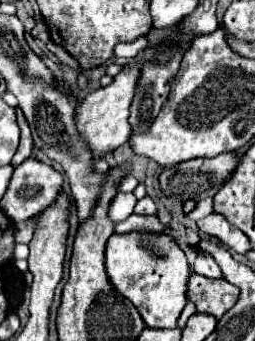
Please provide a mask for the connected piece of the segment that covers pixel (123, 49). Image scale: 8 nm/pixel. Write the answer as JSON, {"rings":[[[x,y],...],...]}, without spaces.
{"rings":[[[143,36],[143,38],[139,38],[139,40],[131,42],[131,44],[117,44],[115,56],[117,56],[117,58],[133,58],[133,56],[137,56],[137,52],[139,52],[141,48],[147,46],[147,42],[149,42],[147,36]]]}

